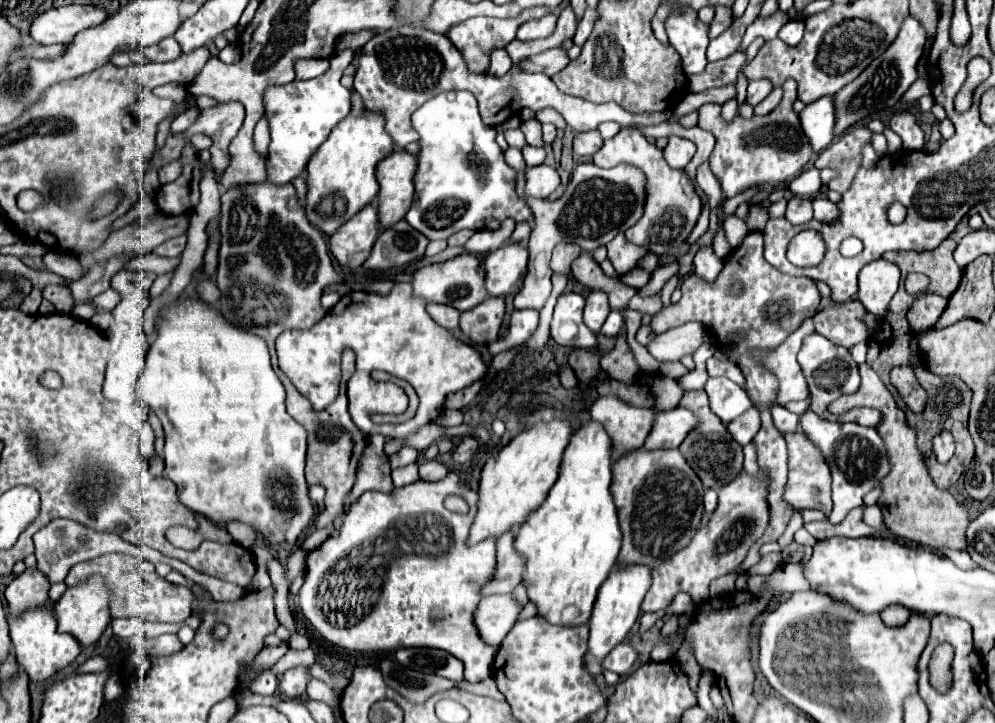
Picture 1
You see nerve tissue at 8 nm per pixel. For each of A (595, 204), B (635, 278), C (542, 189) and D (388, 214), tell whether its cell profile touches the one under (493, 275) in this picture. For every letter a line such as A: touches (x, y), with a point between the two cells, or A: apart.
A: touches (526, 268)
B: apart
C: apart
D: apart

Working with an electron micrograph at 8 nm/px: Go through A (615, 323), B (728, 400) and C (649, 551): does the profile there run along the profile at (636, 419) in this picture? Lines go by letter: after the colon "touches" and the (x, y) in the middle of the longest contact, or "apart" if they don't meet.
A: apart
B: apart
C: touches (628, 451)

